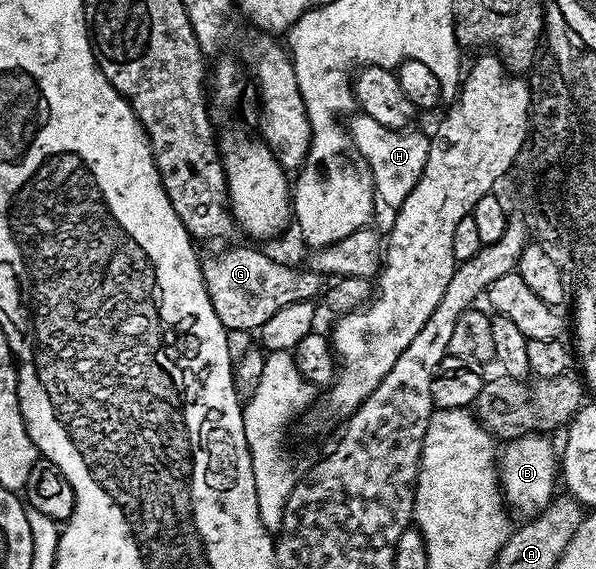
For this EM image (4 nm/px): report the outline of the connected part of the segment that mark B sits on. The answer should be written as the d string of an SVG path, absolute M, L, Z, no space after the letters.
M544 434L517 436L503 445L498 456L500 490L504 494L505 505L515 515L517 512L524 522L546 511L558 492L558 448L548 440L551 439Z

